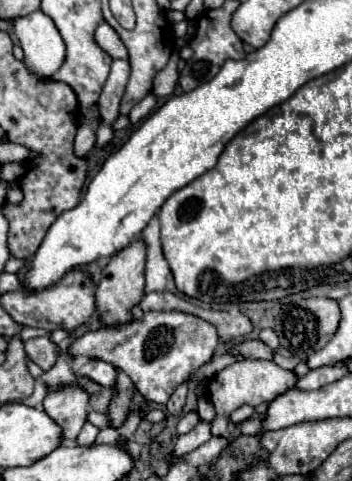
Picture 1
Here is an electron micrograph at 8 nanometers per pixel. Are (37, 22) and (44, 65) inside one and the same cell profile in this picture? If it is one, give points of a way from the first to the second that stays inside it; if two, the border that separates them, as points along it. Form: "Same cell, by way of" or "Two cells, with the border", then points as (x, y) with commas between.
Same cell, by way of (45, 44)

